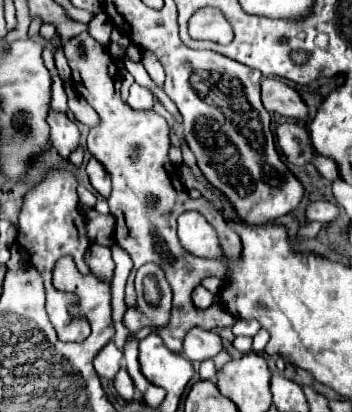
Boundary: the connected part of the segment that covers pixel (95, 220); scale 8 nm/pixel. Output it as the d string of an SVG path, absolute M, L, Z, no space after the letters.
M95 210L87 212L87 230L89 230L89 238L91 244L105 244L105 246L113 246L113 228L115 228L115 220L111 214L103 216L97 214Z

